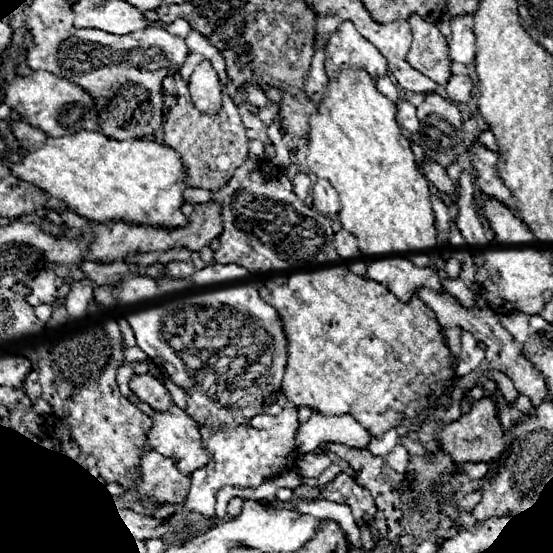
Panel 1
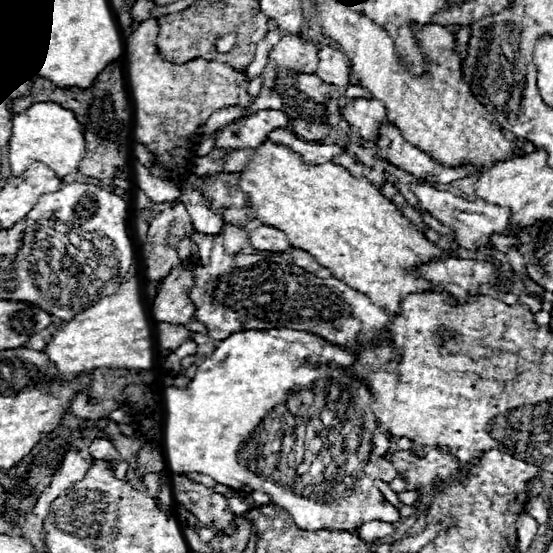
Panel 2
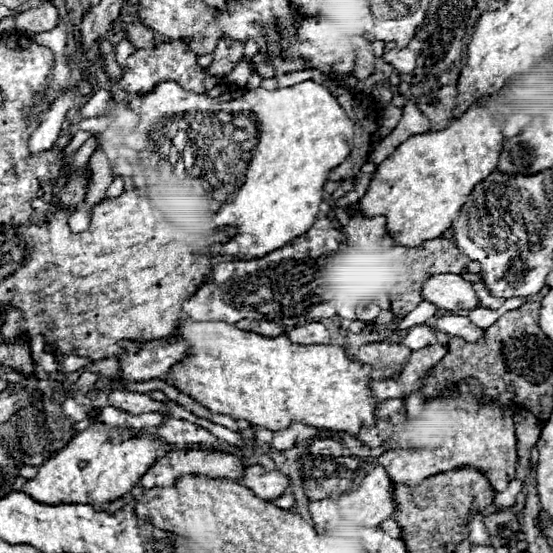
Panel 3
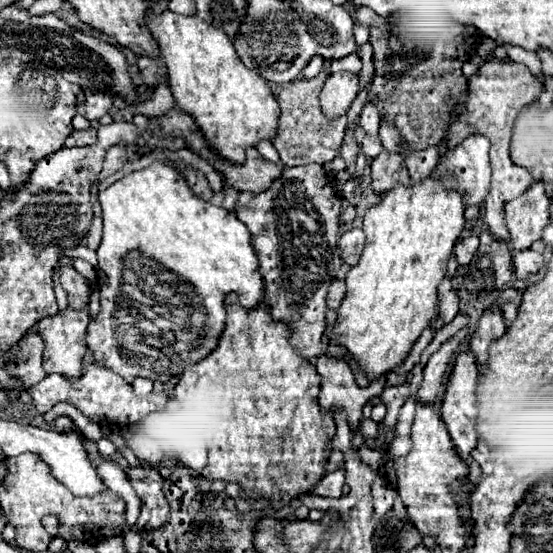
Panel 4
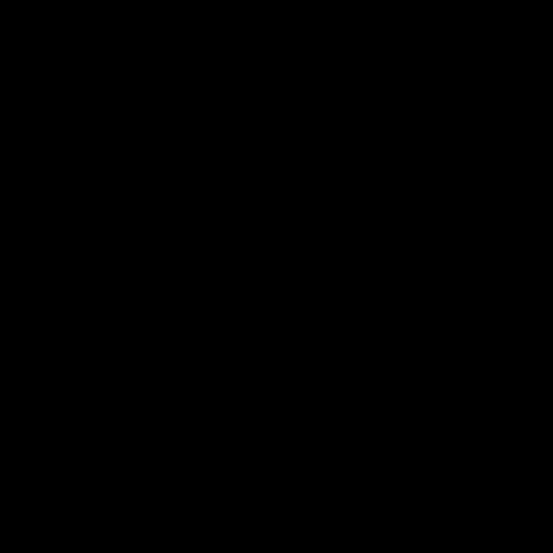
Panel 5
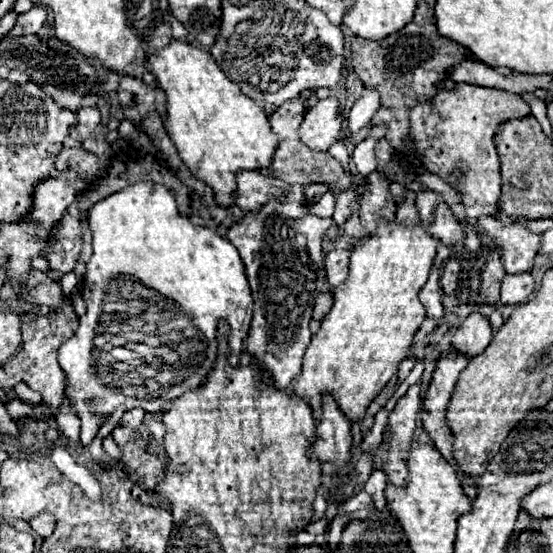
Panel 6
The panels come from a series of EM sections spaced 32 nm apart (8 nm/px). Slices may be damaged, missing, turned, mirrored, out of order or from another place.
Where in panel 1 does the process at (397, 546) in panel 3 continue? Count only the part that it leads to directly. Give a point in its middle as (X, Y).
(463, 42)

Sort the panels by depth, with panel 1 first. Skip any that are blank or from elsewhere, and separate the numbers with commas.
1, 4, 3, 6, 2

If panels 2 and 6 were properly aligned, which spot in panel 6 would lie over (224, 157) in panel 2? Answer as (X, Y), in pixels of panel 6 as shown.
(409, 208)

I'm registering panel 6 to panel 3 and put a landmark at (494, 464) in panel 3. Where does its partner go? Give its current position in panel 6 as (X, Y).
(501, 110)

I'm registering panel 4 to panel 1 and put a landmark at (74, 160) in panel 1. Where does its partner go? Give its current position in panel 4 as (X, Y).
(198, 44)

